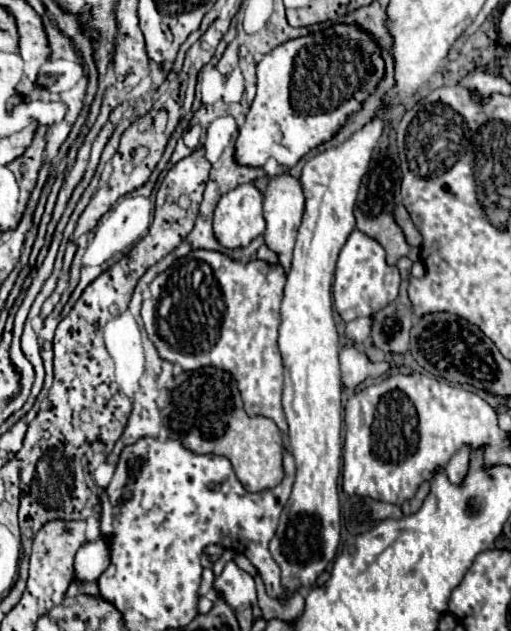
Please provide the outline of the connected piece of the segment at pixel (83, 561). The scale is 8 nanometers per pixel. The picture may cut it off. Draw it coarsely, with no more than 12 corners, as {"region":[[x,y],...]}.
{"region":[[106,536],[84,544],[74,562],[76,580],[96,580],[110,564]]}

